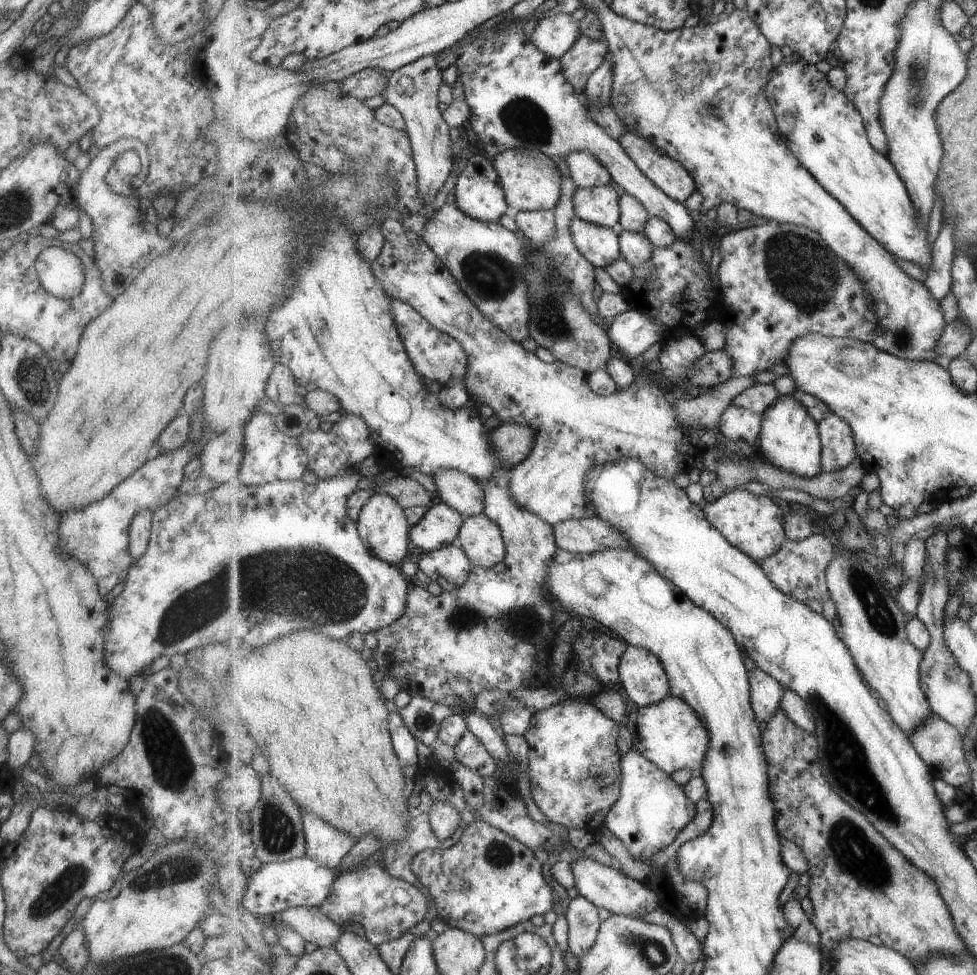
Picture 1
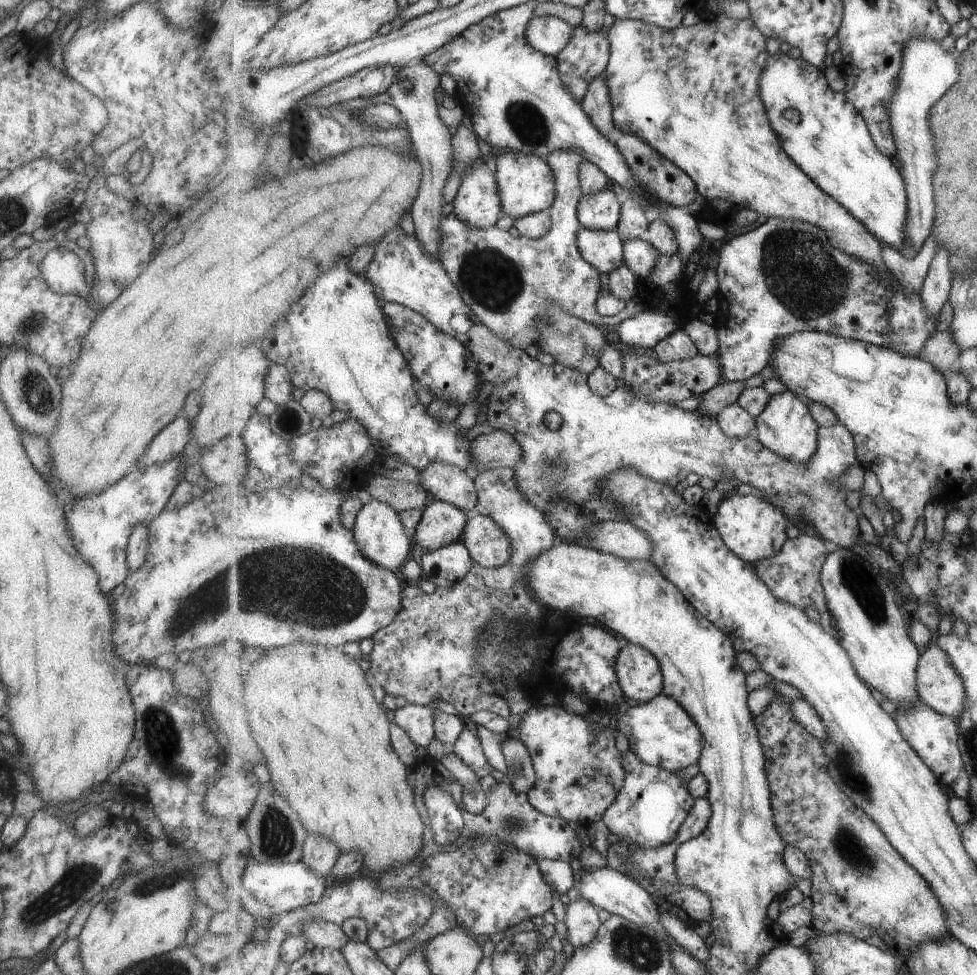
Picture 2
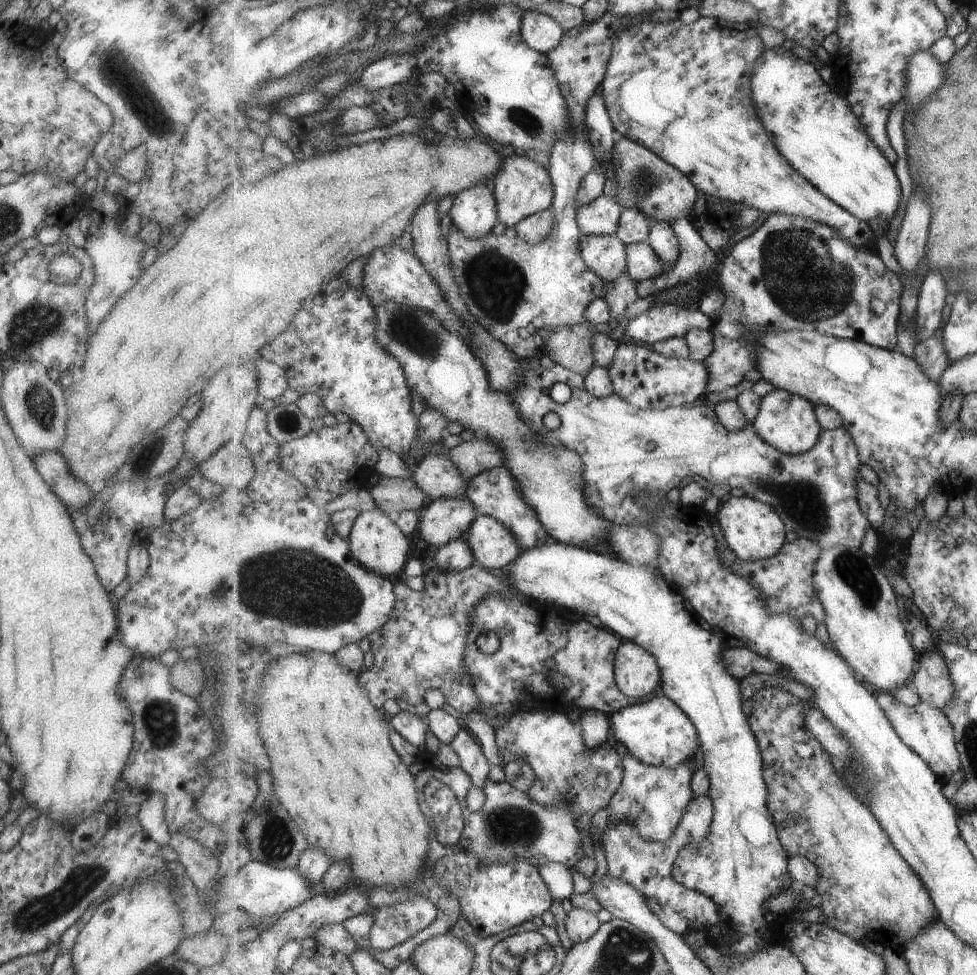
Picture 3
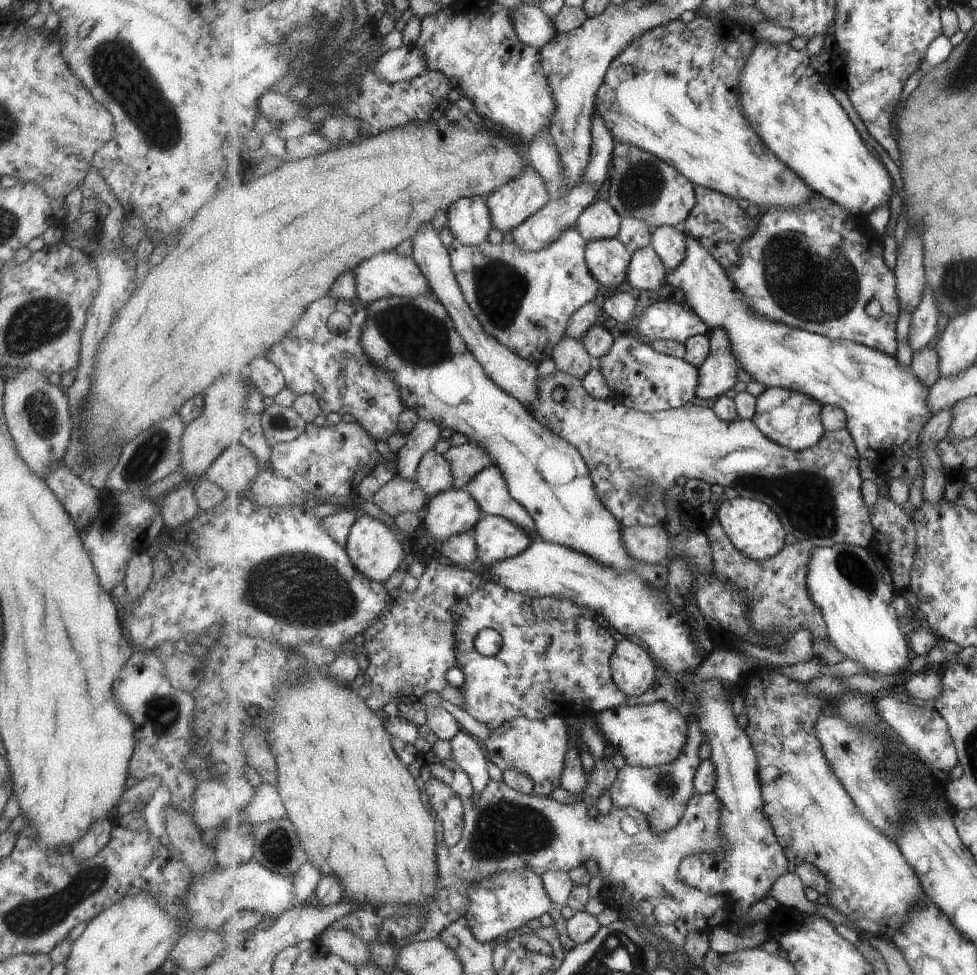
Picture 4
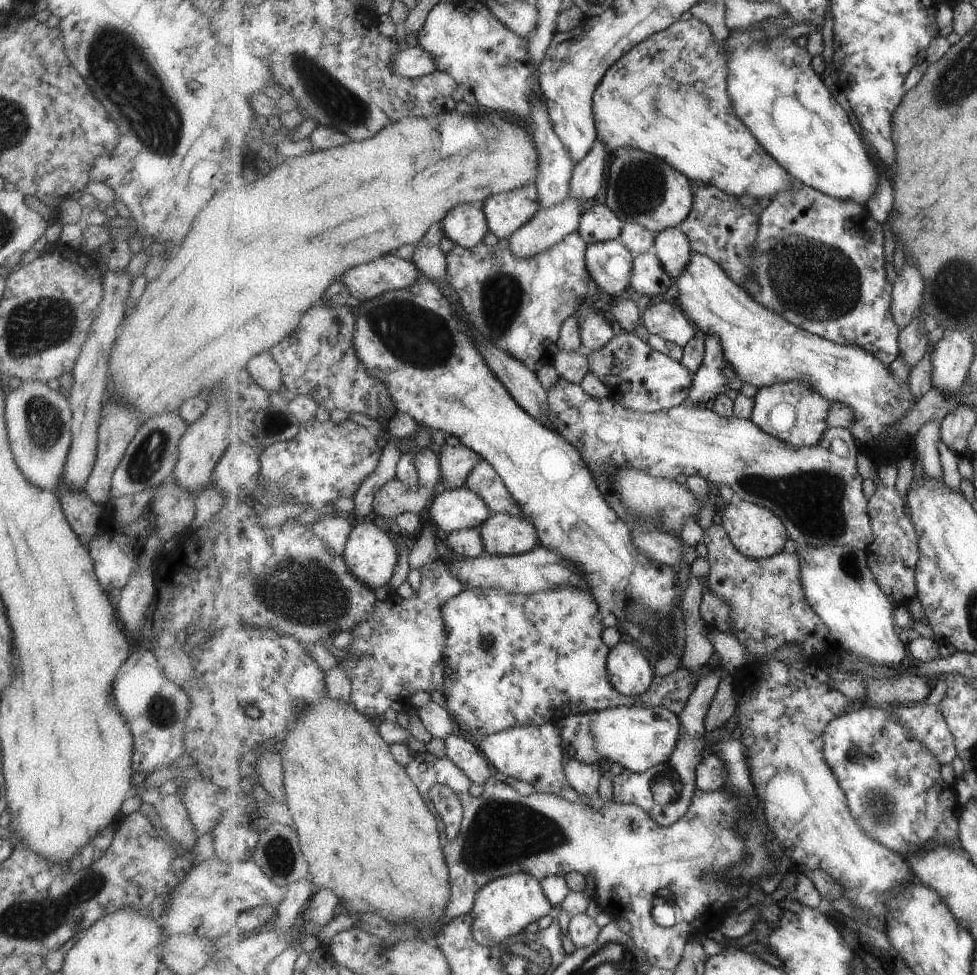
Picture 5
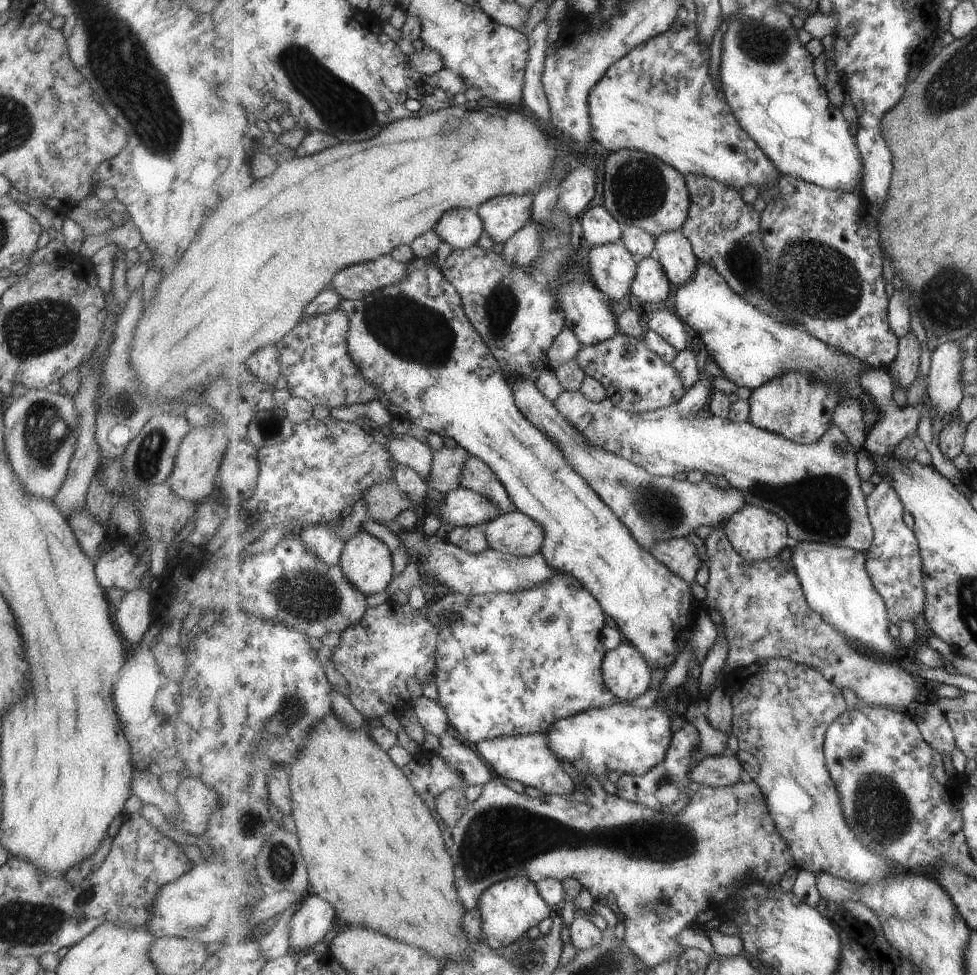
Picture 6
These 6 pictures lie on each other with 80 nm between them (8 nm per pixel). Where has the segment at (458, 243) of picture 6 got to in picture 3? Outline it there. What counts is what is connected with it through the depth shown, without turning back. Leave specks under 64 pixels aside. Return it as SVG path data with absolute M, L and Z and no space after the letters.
M495 180L465 188L454 198L449 215L459 230L465 230L469 238L481 238L499 224Z

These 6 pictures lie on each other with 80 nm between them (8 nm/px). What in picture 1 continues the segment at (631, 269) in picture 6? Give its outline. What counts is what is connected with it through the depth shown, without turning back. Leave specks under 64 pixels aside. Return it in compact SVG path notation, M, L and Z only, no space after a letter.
M575 218L572 221L572 235L577 248L597 268L607 270L609 265L622 257L620 235L616 228Z

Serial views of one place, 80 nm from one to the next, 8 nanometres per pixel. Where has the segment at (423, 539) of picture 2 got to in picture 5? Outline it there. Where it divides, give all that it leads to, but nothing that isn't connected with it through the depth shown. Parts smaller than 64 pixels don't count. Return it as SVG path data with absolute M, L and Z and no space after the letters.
M468 487L440 490L429 508L430 524L445 534L479 527L493 512Z

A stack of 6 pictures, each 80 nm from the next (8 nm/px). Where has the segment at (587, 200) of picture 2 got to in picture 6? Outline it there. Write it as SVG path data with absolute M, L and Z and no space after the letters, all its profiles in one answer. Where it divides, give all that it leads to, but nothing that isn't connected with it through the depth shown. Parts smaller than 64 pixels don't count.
M604 205L591 208L581 216L583 234L580 240L584 246L620 241L624 227Z

